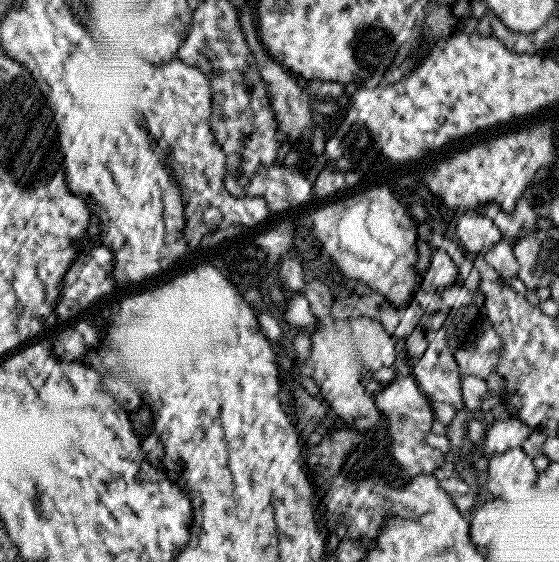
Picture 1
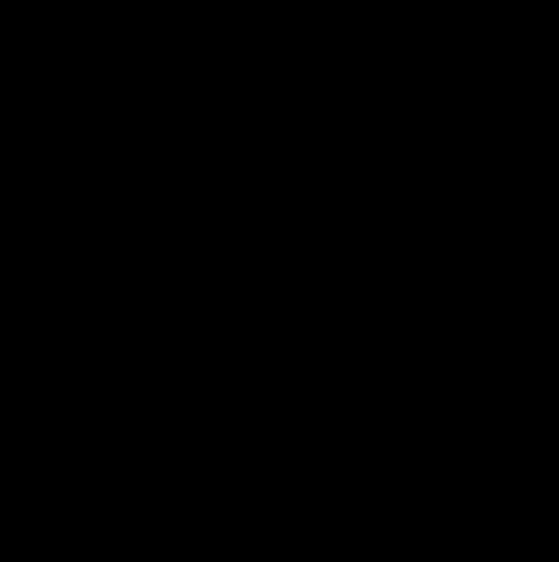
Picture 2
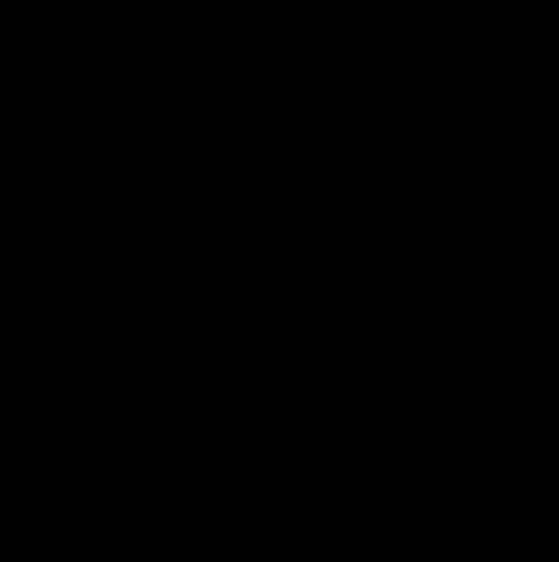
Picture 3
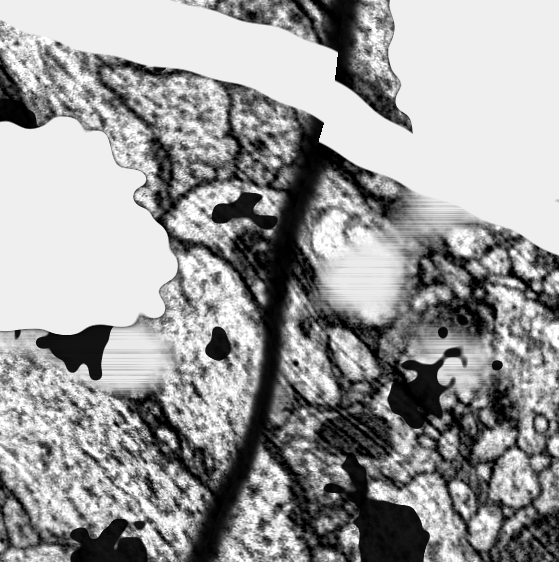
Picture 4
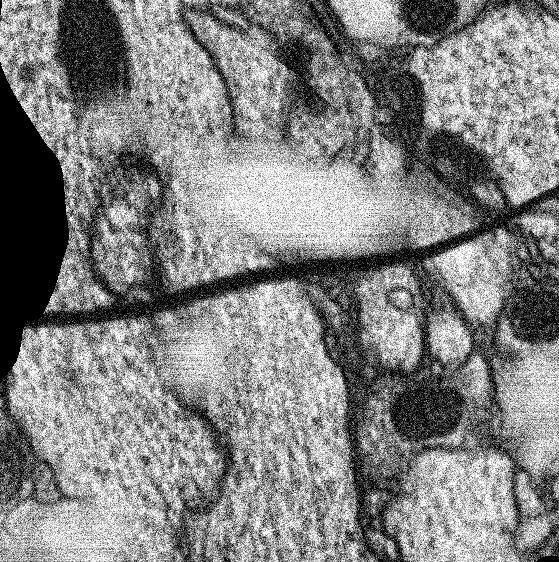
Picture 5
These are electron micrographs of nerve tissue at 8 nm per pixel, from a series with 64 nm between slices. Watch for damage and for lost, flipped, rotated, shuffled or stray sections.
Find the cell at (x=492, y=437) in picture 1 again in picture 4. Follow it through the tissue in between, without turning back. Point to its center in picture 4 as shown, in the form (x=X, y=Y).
(x=495, y=440)

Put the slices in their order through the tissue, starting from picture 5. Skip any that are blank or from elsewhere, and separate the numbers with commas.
5, 4, 1

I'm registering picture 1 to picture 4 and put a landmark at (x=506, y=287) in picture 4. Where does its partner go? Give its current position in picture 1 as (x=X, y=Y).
(x=511, y=292)

